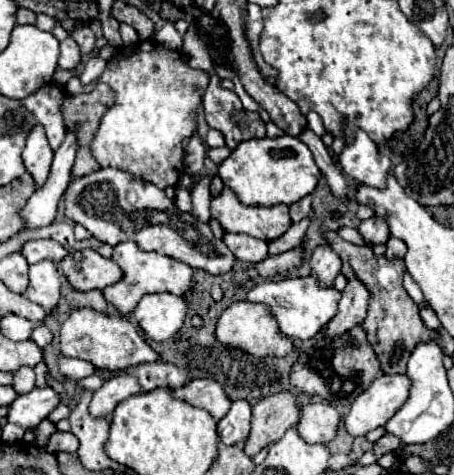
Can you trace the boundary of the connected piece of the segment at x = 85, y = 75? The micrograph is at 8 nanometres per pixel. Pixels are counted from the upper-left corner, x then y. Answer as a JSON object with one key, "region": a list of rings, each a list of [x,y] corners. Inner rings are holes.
{"region":[[[94,56],[86,62],[82,74],[80,74],[80,82],[82,84],[90,84],[90,82],[98,82],[100,80],[100,74],[106,70],[106,60]]]}

